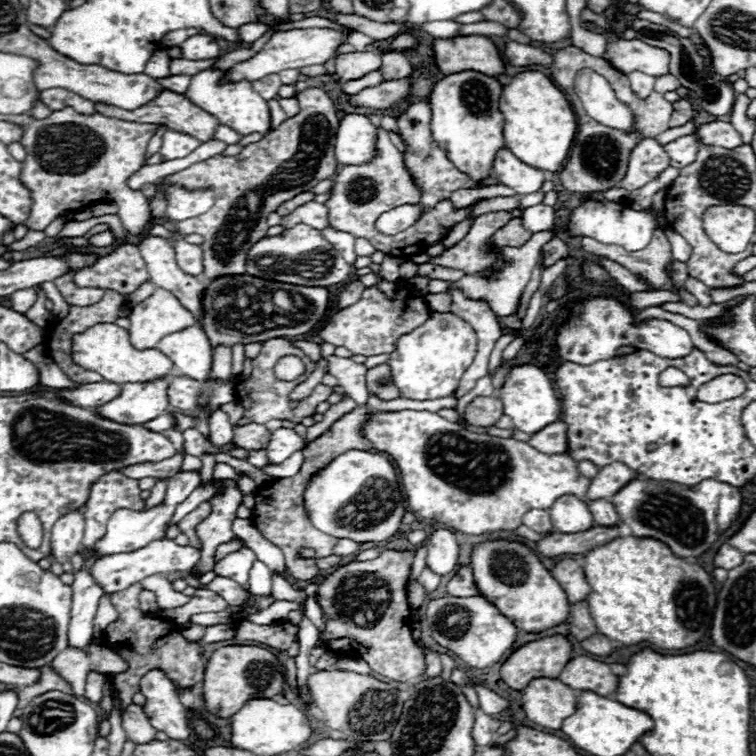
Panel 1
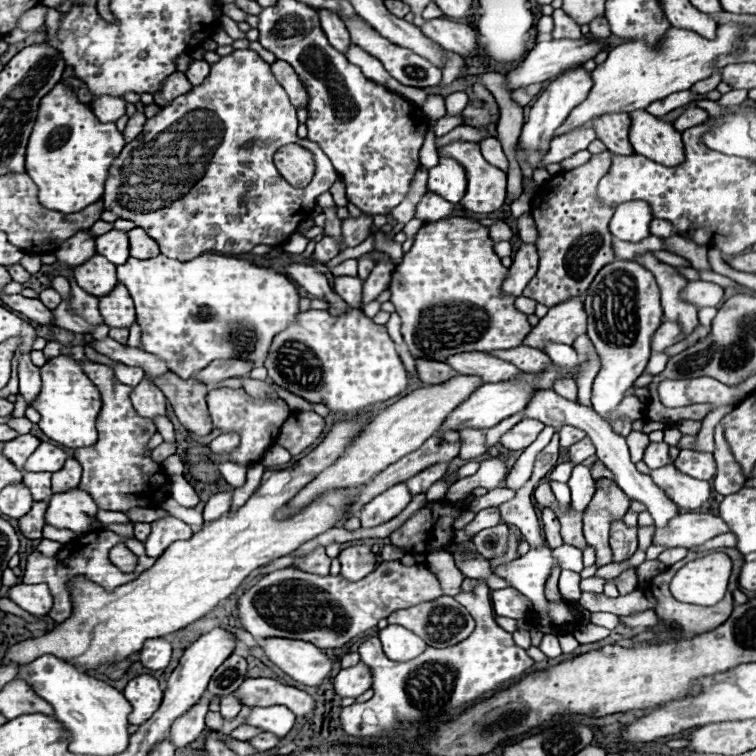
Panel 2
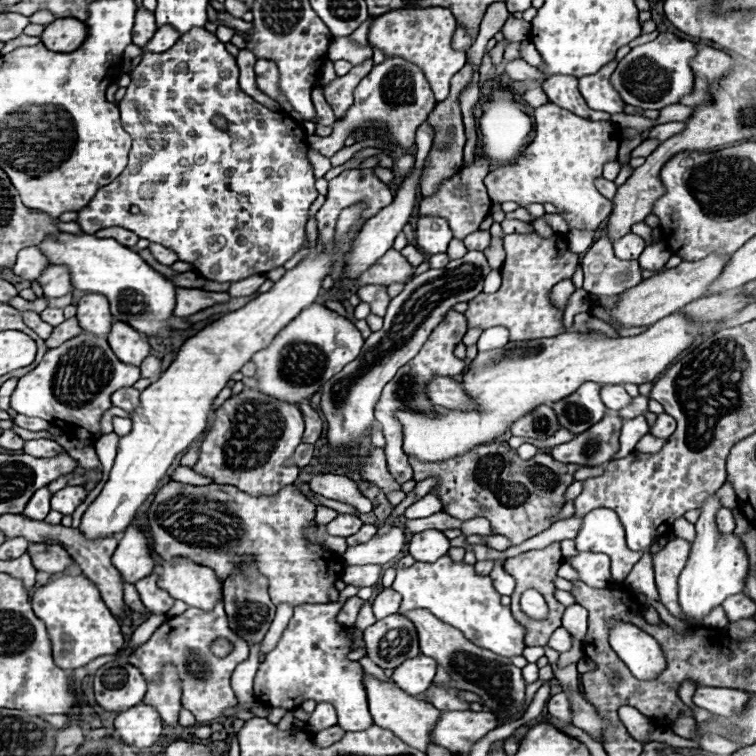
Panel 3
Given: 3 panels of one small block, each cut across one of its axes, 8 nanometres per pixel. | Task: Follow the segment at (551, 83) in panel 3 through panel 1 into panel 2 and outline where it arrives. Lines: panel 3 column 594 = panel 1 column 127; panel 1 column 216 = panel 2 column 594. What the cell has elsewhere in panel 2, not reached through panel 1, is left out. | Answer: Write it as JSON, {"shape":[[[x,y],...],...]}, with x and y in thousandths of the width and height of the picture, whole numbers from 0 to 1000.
{"shape":[[[807,151],[807,153],[794,153],[791,159],[786,159],[783,167],[788,169],[791,185],[796,185],[807,201],[820,206],[833,206],[839,204],[839,196],[831,185],[833,161],[836,159],[831,151]]]}

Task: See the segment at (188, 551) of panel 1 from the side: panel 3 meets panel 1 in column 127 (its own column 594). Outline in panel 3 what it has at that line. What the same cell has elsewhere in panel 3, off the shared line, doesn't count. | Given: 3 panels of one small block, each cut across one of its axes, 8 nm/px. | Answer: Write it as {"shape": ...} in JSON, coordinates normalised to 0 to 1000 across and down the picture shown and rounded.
{"shape":[[[765,730],[749,743],[765,757],[767,767],[783,778],[804,778],[810,772],[807,738],[794,730]]]}

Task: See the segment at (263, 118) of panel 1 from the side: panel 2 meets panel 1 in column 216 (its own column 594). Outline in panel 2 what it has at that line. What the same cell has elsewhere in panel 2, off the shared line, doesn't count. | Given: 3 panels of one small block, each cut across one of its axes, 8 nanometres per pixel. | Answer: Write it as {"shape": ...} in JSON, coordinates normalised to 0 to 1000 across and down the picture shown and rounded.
{"shape":[[[958,32],[950,34],[947,53],[934,53],[931,48],[923,48],[918,42],[897,42],[897,37],[886,37],[886,42],[881,42],[881,53],[876,53],[878,58],[870,58],[870,63],[854,63],[854,58],[849,58],[847,53],[815,61],[804,69],[802,82],[791,85],[783,93],[786,114],[778,122],[775,132],[754,148],[743,169],[738,169],[730,180],[743,180],[780,167],[783,159],[796,151],[833,151],[839,146],[852,146],[857,138],[876,132],[892,122],[913,119],[915,111],[947,95],[944,85],[950,74],[966,71],[976,50],[981,50],[979,34]]]}

